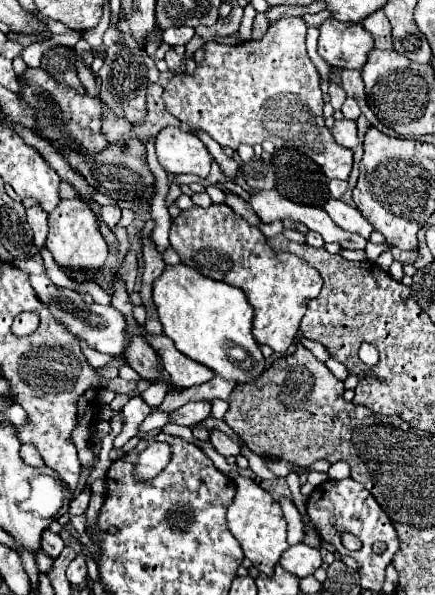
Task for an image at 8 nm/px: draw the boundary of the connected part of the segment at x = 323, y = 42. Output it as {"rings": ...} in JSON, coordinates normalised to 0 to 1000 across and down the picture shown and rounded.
{"rings":[[[759,29],[731,49],[731,89],[754,109],[828,116],[841,106],[860,72],[828,39],[782,39]]]}

